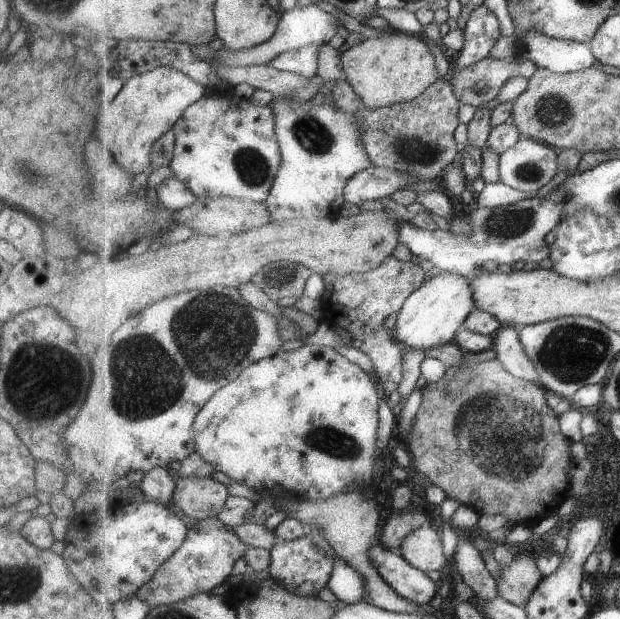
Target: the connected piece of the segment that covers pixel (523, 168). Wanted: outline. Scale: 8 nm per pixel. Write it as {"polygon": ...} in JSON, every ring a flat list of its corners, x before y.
{"polygon":[[522,137,502,153,500,181,524,192,537,192,560,170,559,151,553,144]]}

